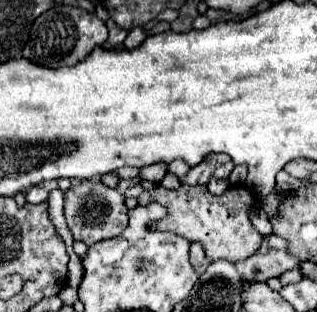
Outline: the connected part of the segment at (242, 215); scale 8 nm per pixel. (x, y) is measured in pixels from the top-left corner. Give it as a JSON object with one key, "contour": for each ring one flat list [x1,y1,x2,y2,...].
{"contour":[[181,184,179,190,167,190,163,186,155,186,153,190,145,190,139,196,139,204,157,202,167,208,167,216,151,224,151,230,175,232,187,238,189,242,199,242,209,262,215,262,215,260,239,262,253,256,263,242,263,236,253,228,253,224,247,218,249,206,255,204,255,196,251,194,253,192,247,186,229,188,223,196,213,196,207,190,207,186]]}

